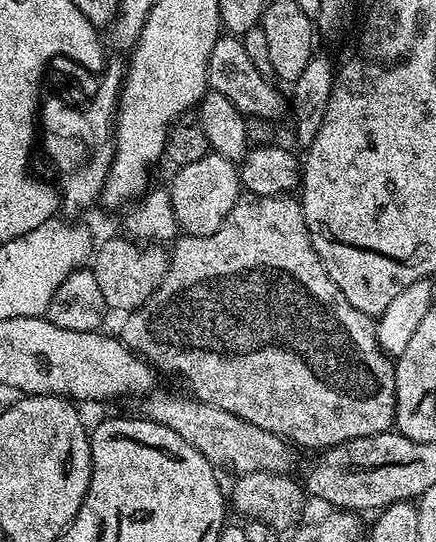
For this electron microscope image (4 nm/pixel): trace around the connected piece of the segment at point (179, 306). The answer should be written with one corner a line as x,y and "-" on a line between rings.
259,195
259,203
247,203
247,207
239,207
239,215
229,213
231,223
225,223
227,227
221,225
221,229
217,229
217,233
213,233
212,235
183,235
176,238
173,243
175,252
172,250
169,255
167,276
163,278
161,285
156,289
155,293
149,297
149,301
145,301
138,311
130,312
124,318
127,320
123,323
123,332
121,332
122,341
130,351
134,351
142,359
146,359
148,363
154,365
160,372
172,371
173,374
187,379
188,385
191,386
190,394
194,398
200,399
203,403
217,405
221,409
225,409
245,421
249,421
253,425
261,425
261,429
269,429
269,433
280,435
282,439
286,439
288,443
294,445
296,448
319,447
315,449
326,449
335,447
337,444
344,443
350,439
356,439
357,437
369,437
382,431
390,431
395,422
395,365
389,356
379,348
379,342
375,336
376,320
359,309
355,309
349,301
345,303
331,303
331,299
323,299
323,295
315,295
315,291
311,291
311,287
307,287
307,283
303,283
303,279
299,279
299,275
295,275
295,271
291,271
291,267
287,267
287,235
251,235
251,231
243,231
243,227
251,227
251,223
255,223
255,219
251,219
251,211
255,211
255,207
263,207
263,203
283,203
286,198
286,195
274,195
273,197
261,197

